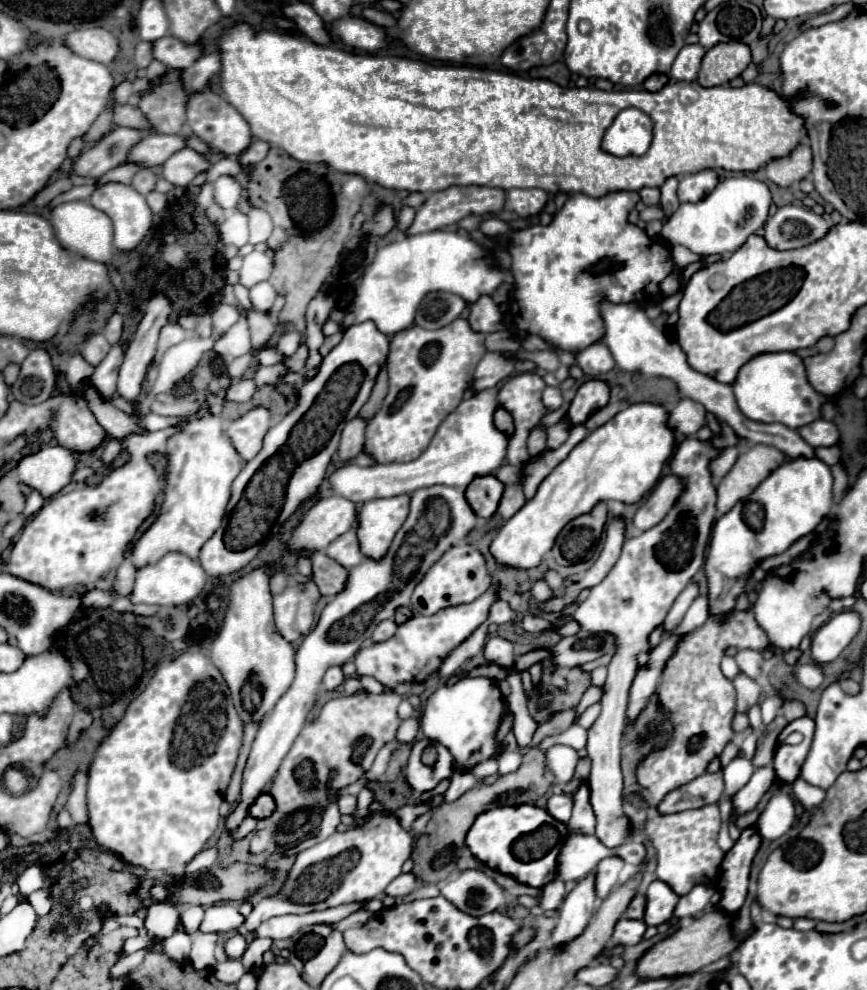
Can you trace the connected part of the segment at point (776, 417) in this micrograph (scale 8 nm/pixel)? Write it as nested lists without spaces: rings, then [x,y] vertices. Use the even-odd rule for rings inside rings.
[[[764,353],[748,361],[740,373],[734,387],[734,395],[740,411],[762,423],[782,423],[790,429],[800,429],[816,421],[822,415],[822,407],[828,403],[828,397],[818,393],[808,377],[802,359],[794,353]]]

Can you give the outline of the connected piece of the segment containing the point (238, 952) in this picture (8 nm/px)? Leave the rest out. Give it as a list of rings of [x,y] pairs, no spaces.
[[[234,933],[226,945],[224,945],[224,955],[228,959],[240,959],[246,951],[246,939],[244,939],[244,933]]]

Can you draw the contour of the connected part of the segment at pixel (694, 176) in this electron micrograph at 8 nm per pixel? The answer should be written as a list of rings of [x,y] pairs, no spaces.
[[[704,169],[700,173],[688,173],[682,177],[680,187],[678,187],[678,199],[696,203],[700,199],[704,199],[704,195],[708,195],[708,191],[712,191],[712,187],[716,187],[718,183],[718,175],[712,169]]]

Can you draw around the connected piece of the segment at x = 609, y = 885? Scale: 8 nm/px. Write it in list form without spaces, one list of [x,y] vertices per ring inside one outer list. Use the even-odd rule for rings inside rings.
[[[602,859],[594,871],[594,887],[596,887],[596,897],[602,901],[610,895],[610,891],[618,885],[618,875],[624,867],[622,859]]]

